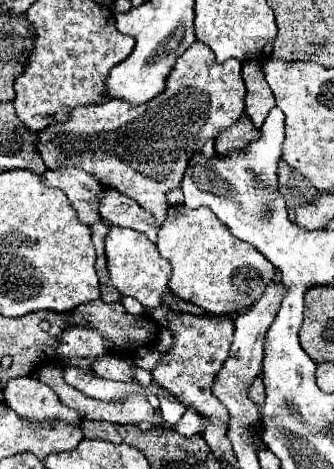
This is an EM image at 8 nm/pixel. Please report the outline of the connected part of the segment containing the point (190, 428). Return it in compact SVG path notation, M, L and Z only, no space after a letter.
M188 409L174 429L180 435L186 435L186 437L190 437L190 435L202 435L202 415L198 415L196 411Z

